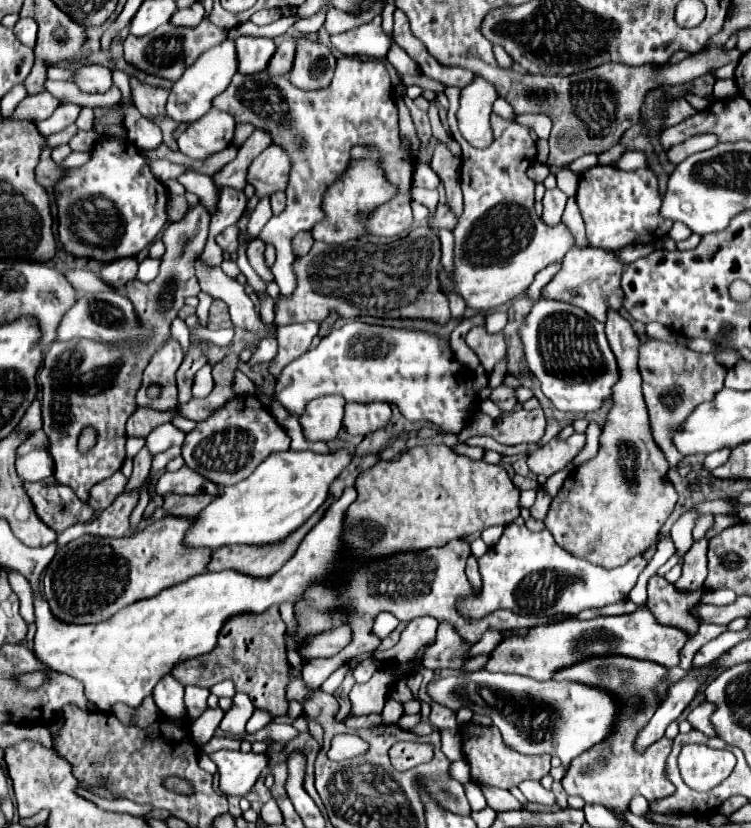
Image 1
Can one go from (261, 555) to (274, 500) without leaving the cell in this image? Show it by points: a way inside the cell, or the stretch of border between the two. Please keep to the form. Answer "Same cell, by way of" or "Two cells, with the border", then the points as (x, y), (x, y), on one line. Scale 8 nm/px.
Two cells, with the border (212, 550), (234, 544), (266, 545), (267, 543), (279, 542), (279, 539), (287, 538), (287, 535), (292, 534), (294, 530), (303, 526), (329, 496)

